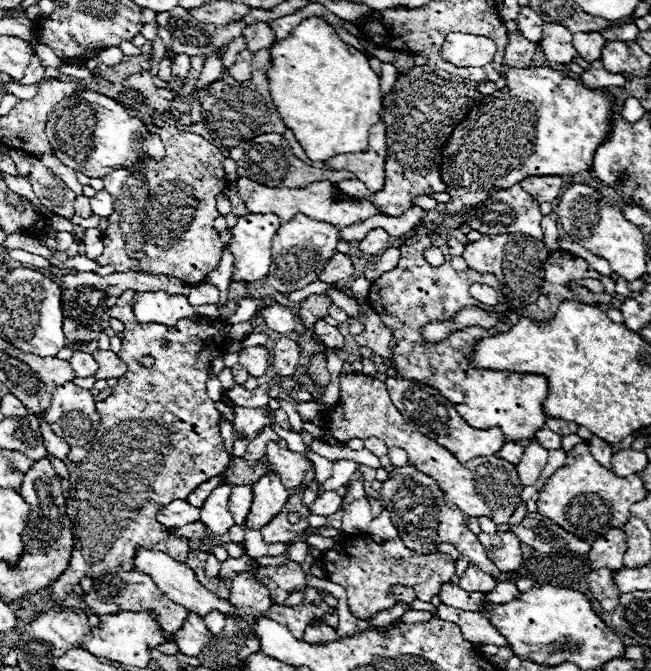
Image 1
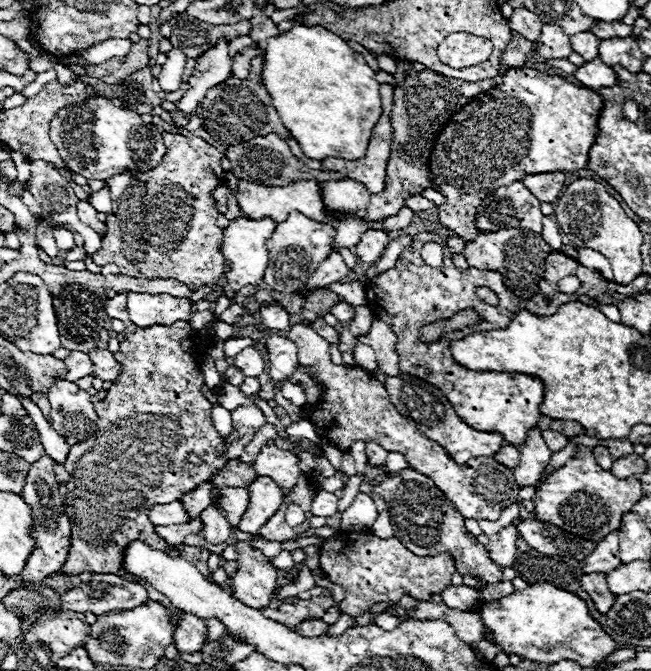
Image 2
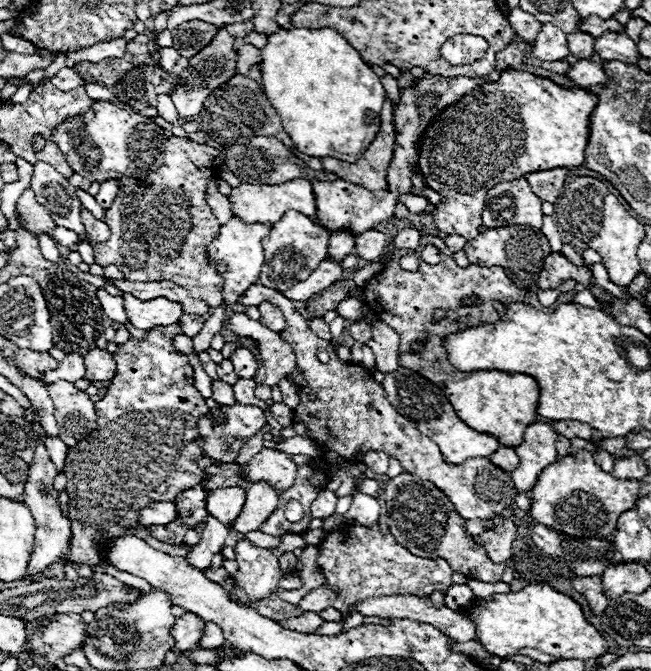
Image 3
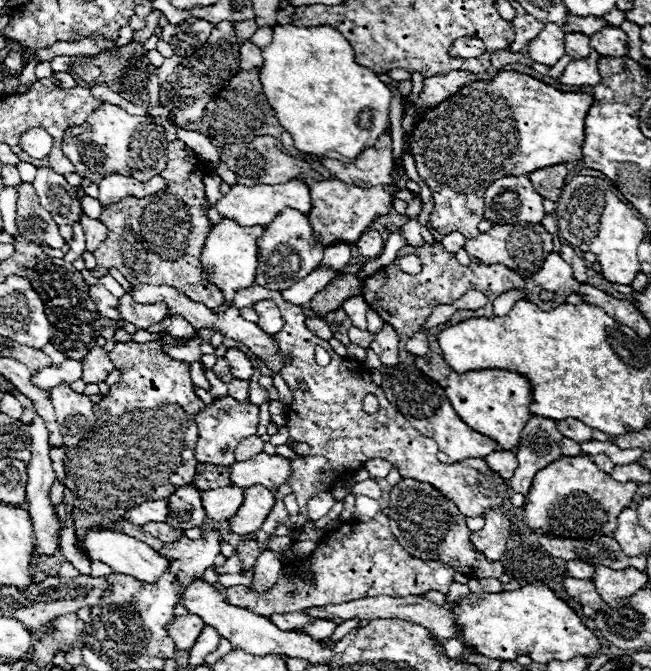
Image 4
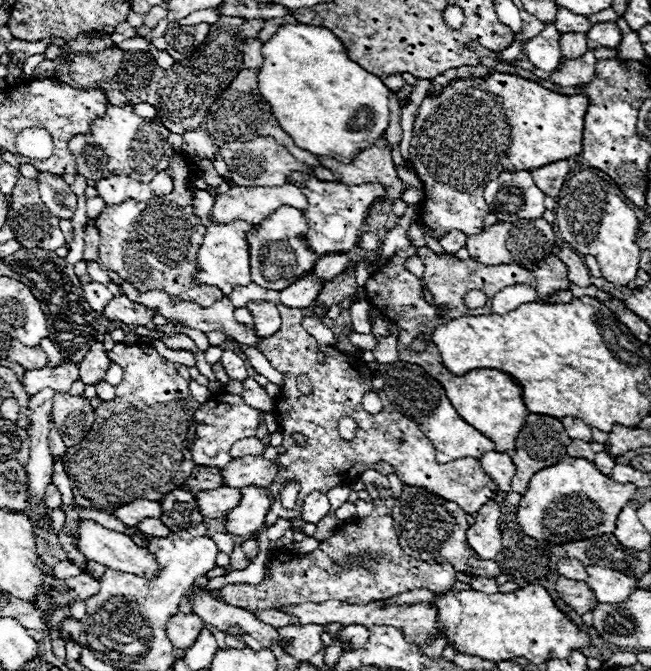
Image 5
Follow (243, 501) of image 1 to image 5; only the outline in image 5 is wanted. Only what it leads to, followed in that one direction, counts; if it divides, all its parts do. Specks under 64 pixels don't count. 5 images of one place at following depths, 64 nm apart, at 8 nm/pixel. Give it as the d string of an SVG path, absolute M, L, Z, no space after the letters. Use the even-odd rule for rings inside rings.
M220 486L216 490L196 492L196 500L198 500L202 516L212 518L212 520L226 518L226 514L238 506L240 498L242 498L240 490L230 488L230 486Z

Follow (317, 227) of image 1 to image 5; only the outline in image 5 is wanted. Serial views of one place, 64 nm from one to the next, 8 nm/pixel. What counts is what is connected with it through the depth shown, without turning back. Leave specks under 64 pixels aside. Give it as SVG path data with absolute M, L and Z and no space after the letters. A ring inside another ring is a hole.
M282 206L276 214L260 222L256 232L248 234L248 244L252 246L252 282L268 290L284 290L294 280L308 274L320 256L308 250L306 232L308 224L304 214L292 206Z

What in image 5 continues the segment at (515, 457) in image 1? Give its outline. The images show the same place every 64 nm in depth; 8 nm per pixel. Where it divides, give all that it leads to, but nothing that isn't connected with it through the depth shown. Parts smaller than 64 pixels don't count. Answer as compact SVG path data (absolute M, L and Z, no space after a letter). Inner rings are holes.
M488 452L480 458L480 464L486 470L486 474L498 484L498 490L510 492L510 480L516 474L516 466L514 466L510 454L506 454L506 452Z

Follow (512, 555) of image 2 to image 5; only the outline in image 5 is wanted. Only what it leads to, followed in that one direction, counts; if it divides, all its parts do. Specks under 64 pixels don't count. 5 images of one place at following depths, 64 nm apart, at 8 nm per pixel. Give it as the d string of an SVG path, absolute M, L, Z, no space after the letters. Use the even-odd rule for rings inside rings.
M488 502L478 514L476 524L468 530L470 546L486 560L494 560L502 550L502 532L498 528L502 520L500 508L496 502Z

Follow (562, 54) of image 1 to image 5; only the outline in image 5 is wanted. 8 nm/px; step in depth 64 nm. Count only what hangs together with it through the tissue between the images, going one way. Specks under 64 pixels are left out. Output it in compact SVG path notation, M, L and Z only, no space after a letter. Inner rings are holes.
M546 24L546 28L536 38L524 44L524 52L534 66L548 70L548 72L554 70L562 58L560 32L556 30L556 26Z

